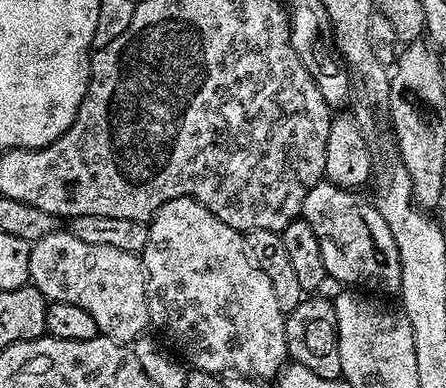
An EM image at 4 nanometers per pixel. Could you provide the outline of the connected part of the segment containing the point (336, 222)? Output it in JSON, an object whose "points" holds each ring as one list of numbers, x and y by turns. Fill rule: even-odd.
{"points":[[324,180,317,182,303,200,300,217,315,232,319,249,323,252,326,275,346,287,376,292,381,296,396,295,401,288,401,261,395,236,387,228,387,220,357,190,344,190]]}

